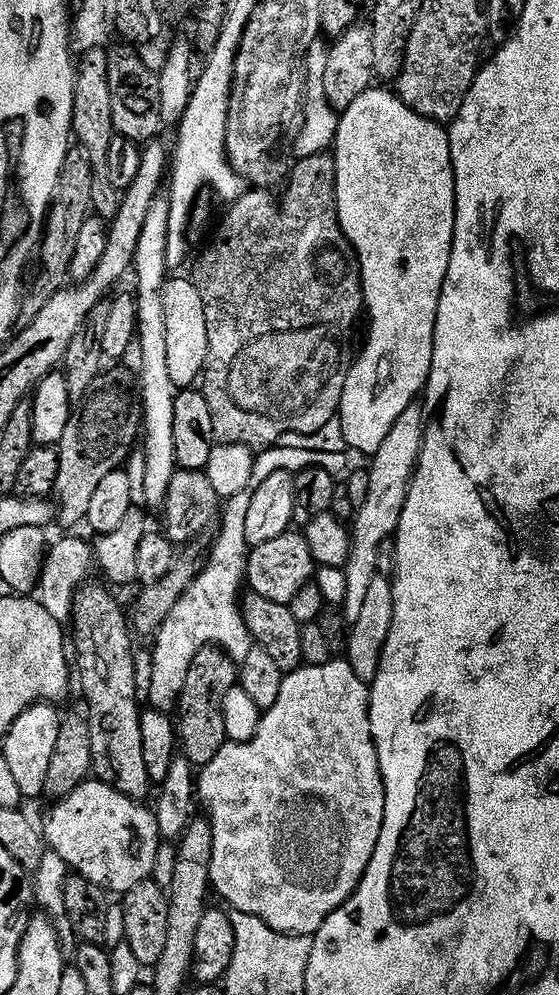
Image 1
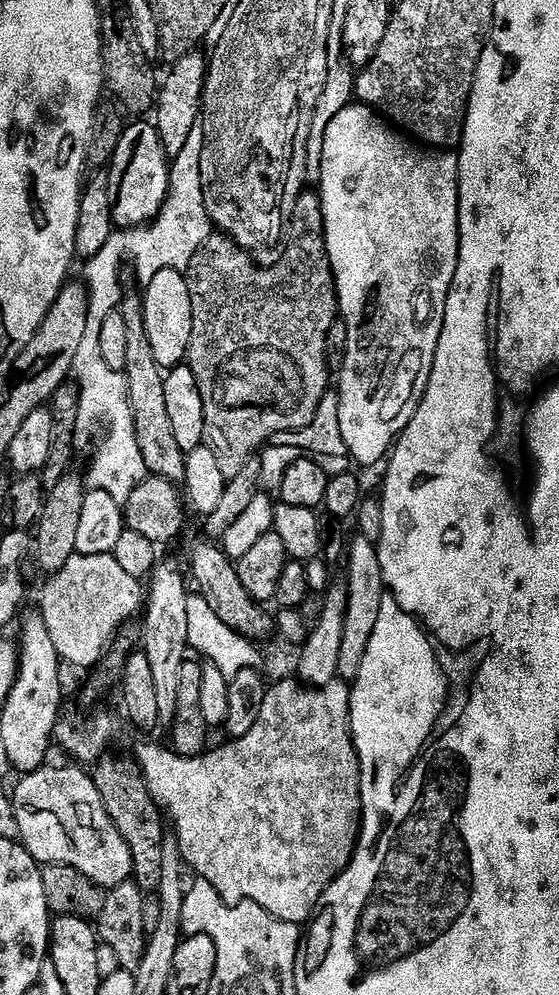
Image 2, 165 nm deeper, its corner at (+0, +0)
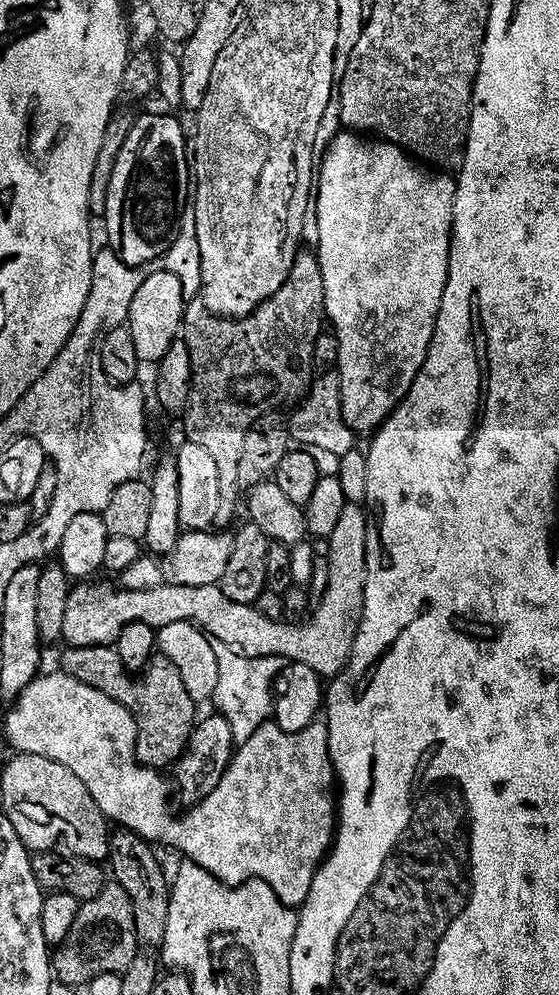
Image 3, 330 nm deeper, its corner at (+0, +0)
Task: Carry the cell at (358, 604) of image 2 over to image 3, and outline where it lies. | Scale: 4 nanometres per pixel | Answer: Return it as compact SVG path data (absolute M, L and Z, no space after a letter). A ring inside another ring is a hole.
M349 504L342 510L342 518L334 529L334 534L328 536L330 546L330 578L326 587L325 596L320 604L315 605L314 613L304 625L288 624L279 620L267 620L251 604L230 602L226 594L222 594L219 584L210 586L174 586L166 584L158 588L147 588L130 592L116 588L103 588L97 582L80 582L75 585L66 602L66 622L62 625L64 631L63 643L70 648L85 648L86 646L102 646L103 648L115 645L116 640L134 622L142 622L146 626L157 630L166 626L174 626L174 622L195 624L203 628L209 637L219 647L230 650L236 656L247 660L270 658L277 656L288 664L310 666L322 678L334 678L350 662L350 654L354 650L354 642L358 638L358 630L364 613L366 602L366 542L368 541L368 525L370 516L361 505Z

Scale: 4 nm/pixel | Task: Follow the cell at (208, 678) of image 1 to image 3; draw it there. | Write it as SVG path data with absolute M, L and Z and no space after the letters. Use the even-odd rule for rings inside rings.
M112 646L65 647L63 651L59 667L66 675L78 678L78 682L86 682L86 686L94 686L94 690L102 690L136 717L136 759L145 768L171 769L188 751L188 743L198 723L198 705L190 698L174 662L157 654L139 676L124 669Z

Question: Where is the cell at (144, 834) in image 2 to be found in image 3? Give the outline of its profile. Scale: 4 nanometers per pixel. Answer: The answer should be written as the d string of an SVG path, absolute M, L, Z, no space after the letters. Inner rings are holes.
M127 830L117 833L110 840L110 865L112 864L112 872L116 875L113 876L115 883L120 884L126 894L130 894L130 906L134 906L136 943L148 950L163 949L172 901L169 873L168 876L164 873L164 868L156 857L157 849L149 841Z

